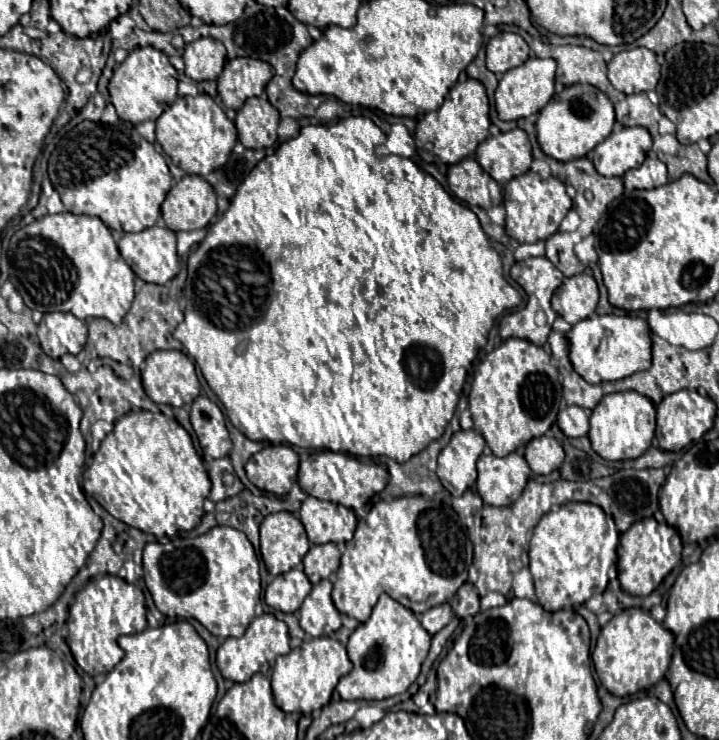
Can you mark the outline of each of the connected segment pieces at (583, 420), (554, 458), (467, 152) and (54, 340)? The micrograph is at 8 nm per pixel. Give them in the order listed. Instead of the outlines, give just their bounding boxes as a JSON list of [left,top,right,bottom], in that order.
[[557,406,589,438],[525,436,565,474],[415,78,489,164],[37,312,87,358]]

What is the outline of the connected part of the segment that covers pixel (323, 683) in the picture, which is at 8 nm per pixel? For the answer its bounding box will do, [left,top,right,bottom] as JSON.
[271,638,353,714]

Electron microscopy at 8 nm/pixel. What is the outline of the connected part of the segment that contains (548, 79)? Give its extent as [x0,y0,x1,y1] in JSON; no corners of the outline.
[495,58,557,120]

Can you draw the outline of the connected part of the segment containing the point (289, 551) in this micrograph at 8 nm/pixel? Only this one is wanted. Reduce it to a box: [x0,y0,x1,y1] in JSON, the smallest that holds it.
[261,512,309,576]

